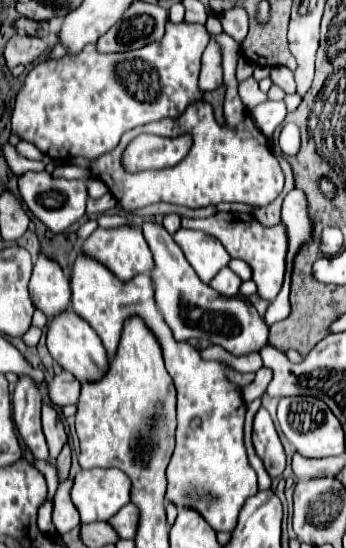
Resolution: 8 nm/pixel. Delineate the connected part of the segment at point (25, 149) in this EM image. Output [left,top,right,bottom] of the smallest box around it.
[16,141,44,160]

